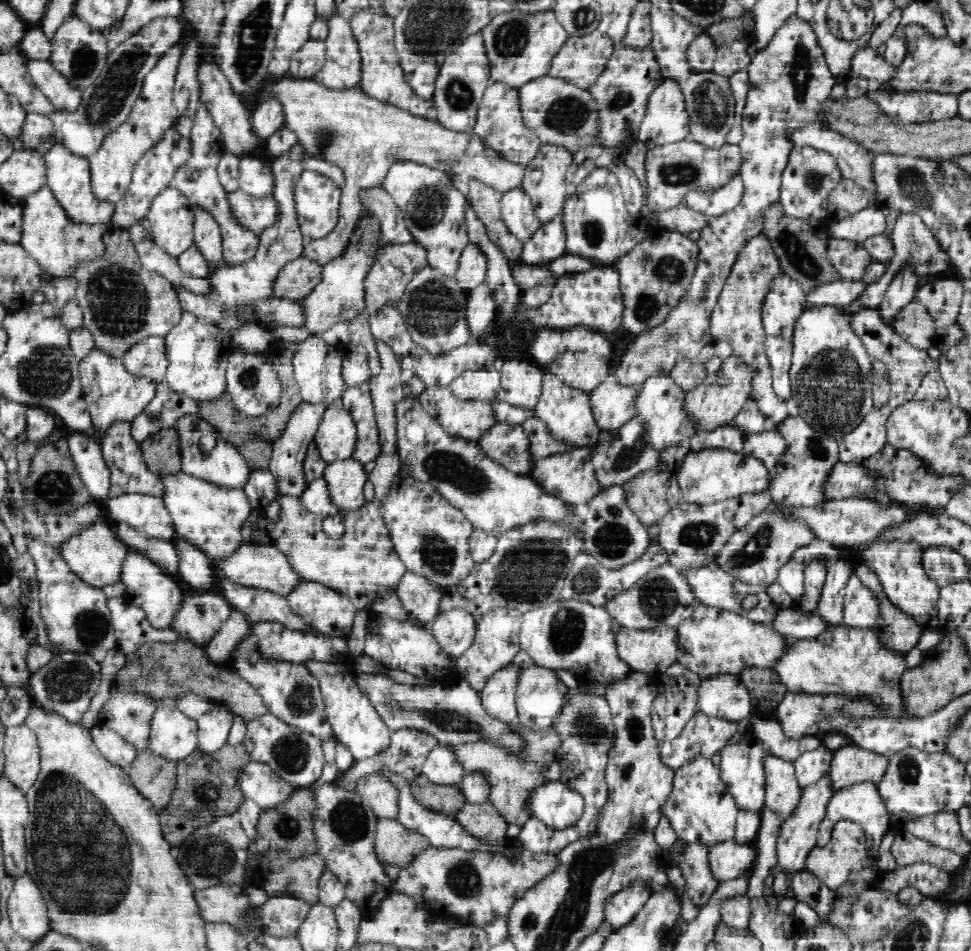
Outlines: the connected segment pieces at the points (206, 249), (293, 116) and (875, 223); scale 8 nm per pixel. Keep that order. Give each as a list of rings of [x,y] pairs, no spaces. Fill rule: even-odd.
[[[196,206],[193,208],[195,210],[194,244],[205,258],[211,274],[220,266],[225,265],[221,230],[210,213]]]
[[[284,76],[279,79],[266,78],[265,82],[258,87],[258,94],[252,100],[247,100],[247,105],[255,105],[251,109],[251,123],[253,132],[265,142],[280,128],[289,128],[296,133],[298,142],[308,156],[324,159],[338,165],[344,171],[346,186],[341,188],[341,200],[339,221],[327,237],[318,240],[306,240],[302,255],[316,261],[320,266],[326,266],[330,260],[340,258],[342,252],[348,248],[352,232],[364,212],[360,192],[372,187],[382,186],[390,167],[398,161],[412,161],[426,165],[441,171],[452,171],[460,177],[475,178],[486,186],[501,192],[520,189],[523,186],[524,167],[513,162],[505,161],[499,154],[493,152],[477,137],[473,131],[470,134],[456,132],[444,128],[437,120],[428,121],[425,118],[414,117],[394,105],[389,105],[369,98],[359,85],[345,90],[332,90],[320,84],[314,78],[296,79]]]
[[[876,206],[865,208],[841,221],[827,222],[830,238],[848,239],[858,244],[864,239],[884,233],[886,227],[885,214]]]

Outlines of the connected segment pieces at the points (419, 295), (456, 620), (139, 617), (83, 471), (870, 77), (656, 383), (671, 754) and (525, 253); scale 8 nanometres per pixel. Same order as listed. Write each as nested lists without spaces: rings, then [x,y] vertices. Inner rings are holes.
[[[428,265],[413,276],[413,280],[409,282],[404,297],[397,308],[402,314],[404,325],[414,343],[432,355],[446,354],[446,352],[454,350],[457,346],[466,345],[474,341],[465,323],[467,296],[468,292],[459,286],[455,277],[446,276],[442,271]]]
[[[466,610],[440,612],[430,624],[430,632],[451,658],[462,656],[475,639],[476,619]]]
[[[126,596],[108,599],[107,607],[111,612],[117,648],[125,655],[135,653],[146,643],[177,640],[177,633],[172,628],[154,628],[146,618],[146,613]]]
[[[70,433],[66,436],[68,448],[78,471],[94,499],[110,498],[109,468],[101,451],[101,446],[92,436]]]
[[[864,47],[858,49],[852,57],[851,73],[864,76],[873,85],[880,85],[891,79],[896,66],[888,64],[882,55],[878,55],[876,49]]]
[[[654,372],[650,378],[632,387],[637,393],[633,401],[635,414],[618,429],[620,438],[592,448],[591,463],[596,473],[598,492],[606,492],[612,486],[625,488],[635,477],[658,468],[660,450],[678,446],[698,432],[698,424],[694,424],[684,412],[684,398],[687,398],[687,395],[676,385],[674,379],[670,378],[670,373]]]
[[[696,712],[680,731],[680,736],[659,743],[661,761],[666,767],[676,771],[698,755],[710,759],[714,754],[722,752],[738,729],[737,722]]]
[[[558,214],[550,222],[542,223],[531,240],[523,243],[520,261],[530,266],[546,267],[551,260],[564,254],[565,232]]]

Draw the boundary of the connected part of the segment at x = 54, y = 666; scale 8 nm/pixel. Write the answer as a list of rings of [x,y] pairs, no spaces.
[[[88,653],[54,654],[46,666],[31,674],[28,685],[32,701],[49,711],[57,711],[71,723],[80,723],[102,680],[99,657]]]

